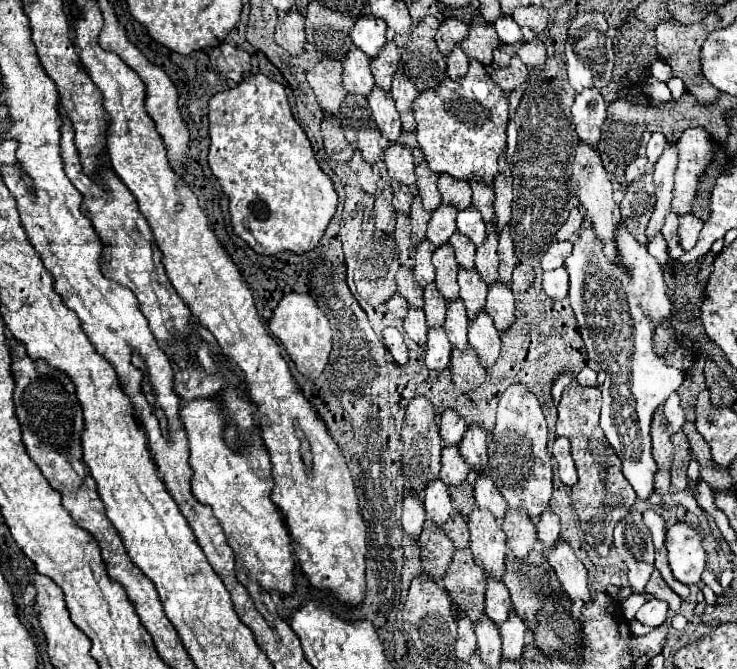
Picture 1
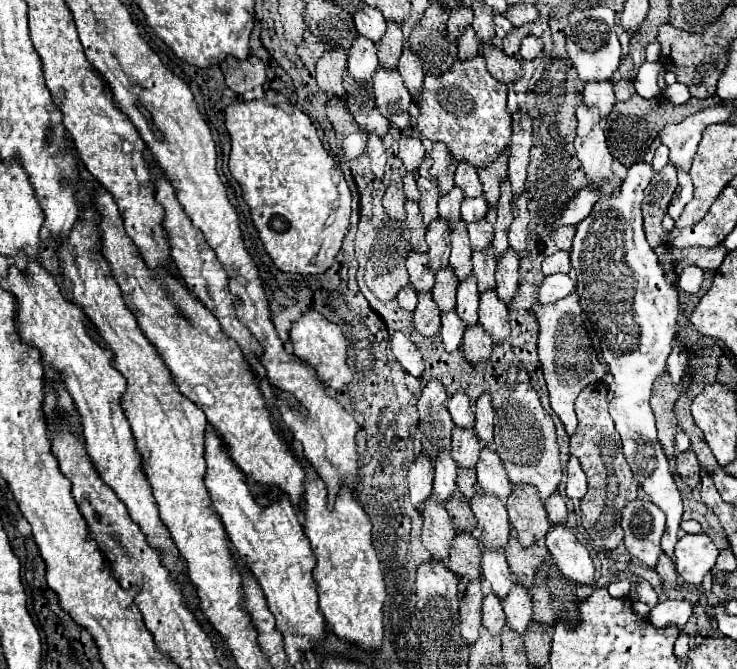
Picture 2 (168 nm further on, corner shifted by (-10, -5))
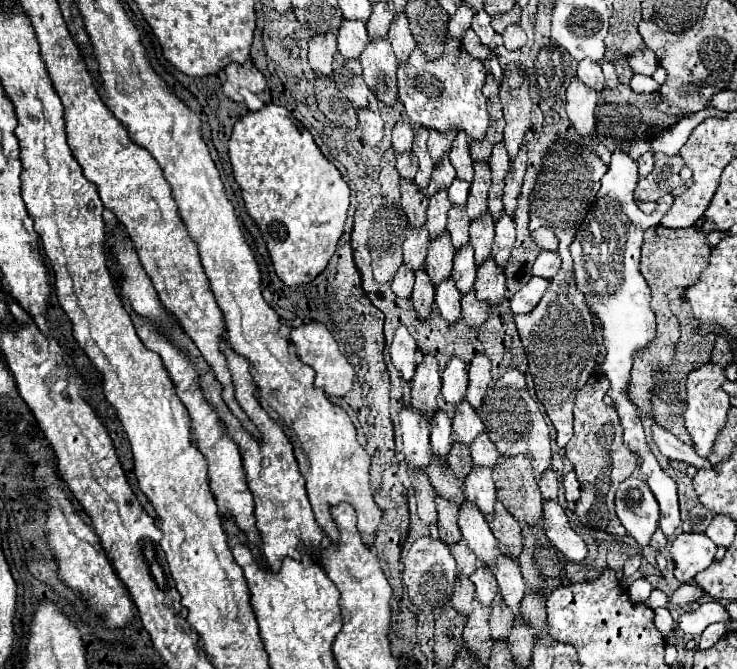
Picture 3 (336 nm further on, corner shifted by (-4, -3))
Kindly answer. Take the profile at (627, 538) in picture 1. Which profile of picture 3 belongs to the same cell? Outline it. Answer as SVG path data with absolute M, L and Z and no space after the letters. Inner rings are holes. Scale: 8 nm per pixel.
M630 476L630 480L620 484L616 492L616 516L640 548L648 546L658 528L660 512L654 494L640 476Z

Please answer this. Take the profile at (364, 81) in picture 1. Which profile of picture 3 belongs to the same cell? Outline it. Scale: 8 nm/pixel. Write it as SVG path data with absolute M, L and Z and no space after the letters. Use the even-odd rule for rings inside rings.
M344 20L342 28L338 30L338 52L348 58L356 60L364 46L370 42L366 34L366 24L360 20Z

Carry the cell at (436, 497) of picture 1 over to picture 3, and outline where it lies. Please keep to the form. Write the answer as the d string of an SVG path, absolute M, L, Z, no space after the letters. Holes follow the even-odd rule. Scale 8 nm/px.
M440 410L432 420L432 430L430 430L430 444L432 444L432 454L438 456L440 460L446 460L452 448L452 420Z

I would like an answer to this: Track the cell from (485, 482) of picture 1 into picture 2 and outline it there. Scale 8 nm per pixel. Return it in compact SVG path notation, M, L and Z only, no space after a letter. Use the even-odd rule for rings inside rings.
M484 446L480 452L480 460L476 464L476 476L478 476L478 484L482 486L482 490L494 492L498 498L508 498L508 494L512 492L510 488L512 484L506 476L504 464L490 446Z

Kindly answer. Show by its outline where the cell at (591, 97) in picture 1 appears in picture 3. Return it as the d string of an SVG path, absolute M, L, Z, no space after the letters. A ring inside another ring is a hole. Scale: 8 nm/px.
M582 60L582 64L578 64L578 78L586 86L590 86L590 88L594 88L598 92L602 92L606 88L604 86L604 74L602 74L600 64L594 64L590 60Z

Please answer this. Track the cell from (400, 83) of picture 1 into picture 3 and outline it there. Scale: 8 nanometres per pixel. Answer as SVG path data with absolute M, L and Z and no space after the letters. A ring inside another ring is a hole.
M398 14L390 26L390 32L388 32L388 40L392 44L392 50L398 58L398 64L406 64L410 52L414 52L416 48L416 42L410 34L410 28L408 28L408 18L404 14Z

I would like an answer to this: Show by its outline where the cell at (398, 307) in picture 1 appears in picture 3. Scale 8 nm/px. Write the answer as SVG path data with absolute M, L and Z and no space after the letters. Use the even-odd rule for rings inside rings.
M402 264L402 266L398 268L394 280L392 280L392 292L394 292L398 298L410 298L410 294L412 294L412 284L414 284L414 272Z

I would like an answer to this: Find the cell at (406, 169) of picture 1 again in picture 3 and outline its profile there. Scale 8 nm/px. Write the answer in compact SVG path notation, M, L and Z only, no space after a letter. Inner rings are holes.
M398 122L392 130L392 146L396 152L412 152L412 140L414 140L414 132L410 128L408 122Z

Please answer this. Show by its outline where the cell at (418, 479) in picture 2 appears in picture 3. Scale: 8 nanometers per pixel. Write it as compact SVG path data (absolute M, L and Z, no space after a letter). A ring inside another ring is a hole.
M402 406L400 428L404 440L404 458L410 470L426 470L432 458L430 452L430 428L426 418L412 406Z

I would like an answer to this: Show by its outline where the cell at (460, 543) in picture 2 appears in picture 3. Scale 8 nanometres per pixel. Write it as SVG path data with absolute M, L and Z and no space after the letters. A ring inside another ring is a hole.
M436 496L436 506L438 506L440 540L448 546L458 544L458 538L462 538L460 528L458 528L458 508L454 506L454 502L448 502L440 496Z

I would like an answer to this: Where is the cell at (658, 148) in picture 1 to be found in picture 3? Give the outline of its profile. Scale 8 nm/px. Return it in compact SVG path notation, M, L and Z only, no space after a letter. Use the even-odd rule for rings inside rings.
M646 152L638 158L638 174L646 176L654 168L654 152Z

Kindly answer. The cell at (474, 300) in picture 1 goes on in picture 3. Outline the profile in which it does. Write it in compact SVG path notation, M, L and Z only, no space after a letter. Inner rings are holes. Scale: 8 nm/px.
M484 212L480 220L470 224L470 246L474 248L476 266L482 266L482 262L488 260L492 240L494 240L494 220L490 218L490 212Z

